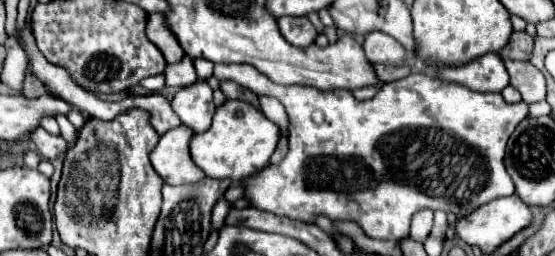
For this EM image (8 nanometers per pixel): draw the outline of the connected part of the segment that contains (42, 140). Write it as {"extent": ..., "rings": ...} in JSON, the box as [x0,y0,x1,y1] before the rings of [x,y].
{"extent":[28,128,68,160],"rings":[[[44,128],[40,130],[34,130],[28,140],[32,140],[38,148],[38,152],[48,158],[48,160],[54,160],[60,152],[66,152],[68,150],[68,144],[62,136],[54,136],[54,134],[48,134]]]}

